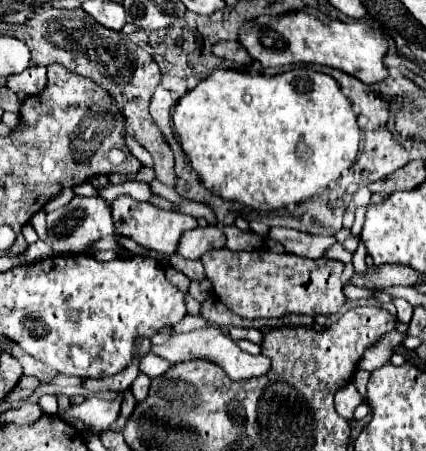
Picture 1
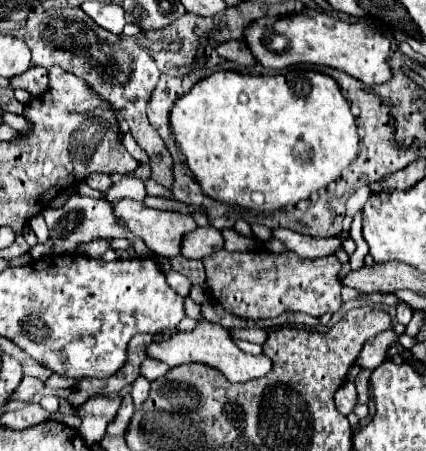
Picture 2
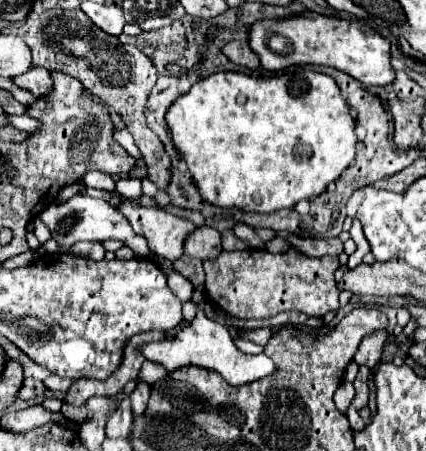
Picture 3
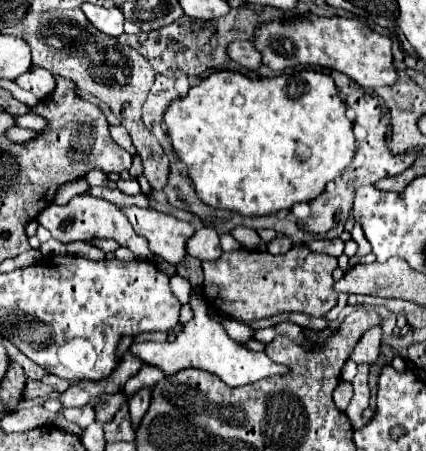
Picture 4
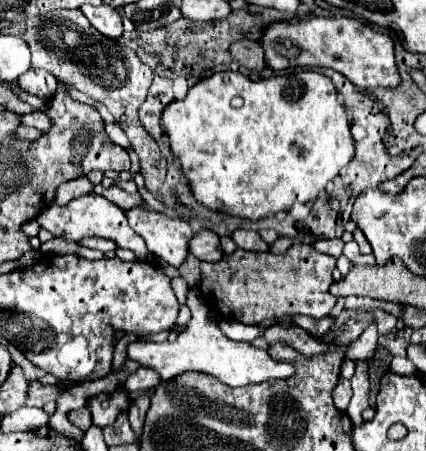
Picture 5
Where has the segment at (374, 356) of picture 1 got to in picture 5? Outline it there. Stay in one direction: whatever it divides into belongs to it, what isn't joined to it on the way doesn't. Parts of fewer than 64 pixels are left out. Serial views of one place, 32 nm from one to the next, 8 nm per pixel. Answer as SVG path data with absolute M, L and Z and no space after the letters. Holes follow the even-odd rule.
M370 324L370 328L366 328L346 350L346 358L348 360L368 360L374 358L374 350L378 346L378 332L376 326Z

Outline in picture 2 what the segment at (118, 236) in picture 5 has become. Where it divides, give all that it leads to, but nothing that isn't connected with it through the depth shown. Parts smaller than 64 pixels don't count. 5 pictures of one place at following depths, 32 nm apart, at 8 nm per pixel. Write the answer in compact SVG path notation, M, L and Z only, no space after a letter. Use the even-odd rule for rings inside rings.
M74 194L70 196L70 200L60 206L60 208L46 208L44 210L44 220L48 224L48 228L52 230L52 242L54 242L54 252L56 254L74 254L76 246L82 242L92 242L92 240L112 240L112 238L126 238L138 256L148 256L148 248L146 244L136 238L128 226L114 214L114 208L108 200L96 200L96 198L88 198L88 196L80 196Z

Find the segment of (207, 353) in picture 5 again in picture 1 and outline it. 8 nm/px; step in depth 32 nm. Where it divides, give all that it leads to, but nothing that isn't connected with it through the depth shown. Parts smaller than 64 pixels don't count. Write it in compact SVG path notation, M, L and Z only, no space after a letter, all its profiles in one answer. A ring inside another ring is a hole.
M208 324L206 328L200 328L200 330L192 330L192 332L186 332L186 334L172 334L170 340L166 344L160 344L160 346L152 346L152 352L164 360L168 360L170 364L178 364L178 362L188 362L188 360L208 360L208 362L214 362L218 364L230 380L248 380L248 378L256 378L256 376L264 376L268 370L270 370L270 360L266 356L252 356L252 354L246 354L238 348L238 344L226 336L218 326L214 324Z

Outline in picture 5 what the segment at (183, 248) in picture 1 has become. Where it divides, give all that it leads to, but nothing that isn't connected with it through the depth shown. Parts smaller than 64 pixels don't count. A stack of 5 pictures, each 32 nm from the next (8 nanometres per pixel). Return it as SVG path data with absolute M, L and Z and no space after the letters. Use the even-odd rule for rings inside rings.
M198 230L190 244L190 254L194 254L198 260L206 262L220 262L224 252L220 248L220 238L212 230Z

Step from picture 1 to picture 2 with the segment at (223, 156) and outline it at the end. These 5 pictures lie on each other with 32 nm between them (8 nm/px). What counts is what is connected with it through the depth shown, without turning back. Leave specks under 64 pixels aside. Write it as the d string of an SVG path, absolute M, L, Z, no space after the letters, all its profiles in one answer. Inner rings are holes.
M302 68L278 76L214 72L176 100L168 120L176 144L184 152L186 164L202 192L222 204L236 204L256 212L274 212L294 206L338 180L342 170L356 158L360 140L350 104L342 96L336 80Z

